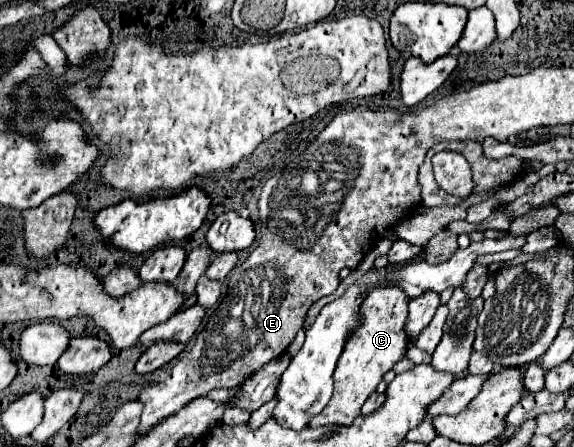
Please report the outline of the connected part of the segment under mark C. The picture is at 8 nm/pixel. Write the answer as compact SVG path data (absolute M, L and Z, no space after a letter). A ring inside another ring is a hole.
M386 287L386 289L374 289L358 311L360 325L352 335L348 335L344 343L344 351L338 359L336 371L334 371L334 395L330 403L324 407L324 411L316 417L312 417L310 427L318 425L352 425L352 421L360 415L362 405L366 399L376 391L382 377L400 361L404 359L410 343L408 333L404 331L404 323L408 317L408 299L404 299L404 291L400 287Z

